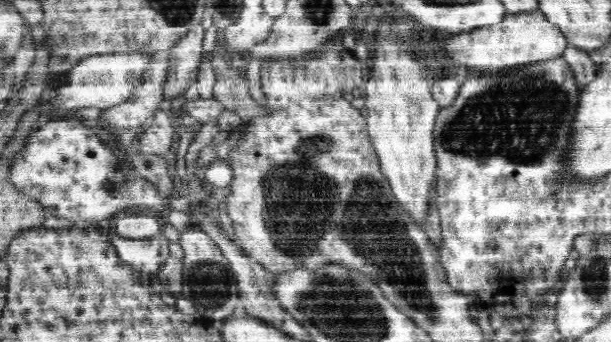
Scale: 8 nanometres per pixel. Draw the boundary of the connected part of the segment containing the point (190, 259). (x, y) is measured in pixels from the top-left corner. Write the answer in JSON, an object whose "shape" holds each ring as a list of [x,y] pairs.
{"shape":[[[199,227],[190,228],[181,233],[181,246],[185,251],[183,257],[184,283],[182,295],[184,299],[190,299],[190,303],[196,307],[200,317],[208,319],[228,319],[234,315],[236,303],[238,303],[238,278],[231,262],[223,250],[219,248],[218,242]]]}

